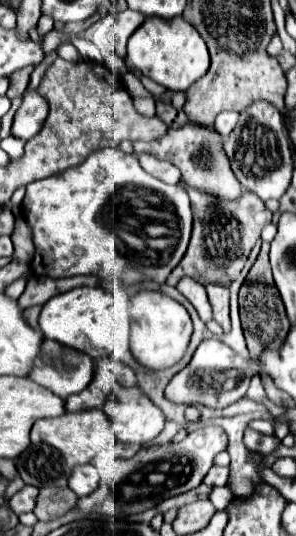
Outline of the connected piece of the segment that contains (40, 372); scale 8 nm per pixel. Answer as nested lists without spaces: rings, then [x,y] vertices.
[[[45,340],[29,378],[53,394],[67,398],[85,390],[93,380],[93,372],[95,362],[87,354],[55,340]]]

